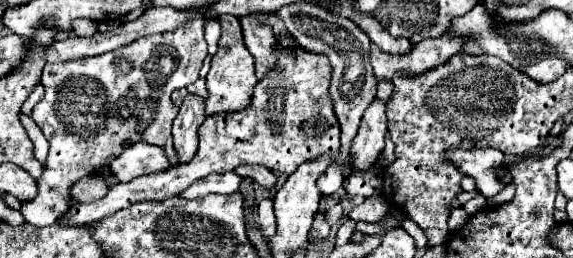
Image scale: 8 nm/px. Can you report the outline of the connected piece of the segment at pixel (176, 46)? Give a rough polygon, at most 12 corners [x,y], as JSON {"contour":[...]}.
{"contour":[[204,19],[48,63],[32,119],[50,143],[36,227],[122,143],[164,149],[170,95],[198,79]]}

